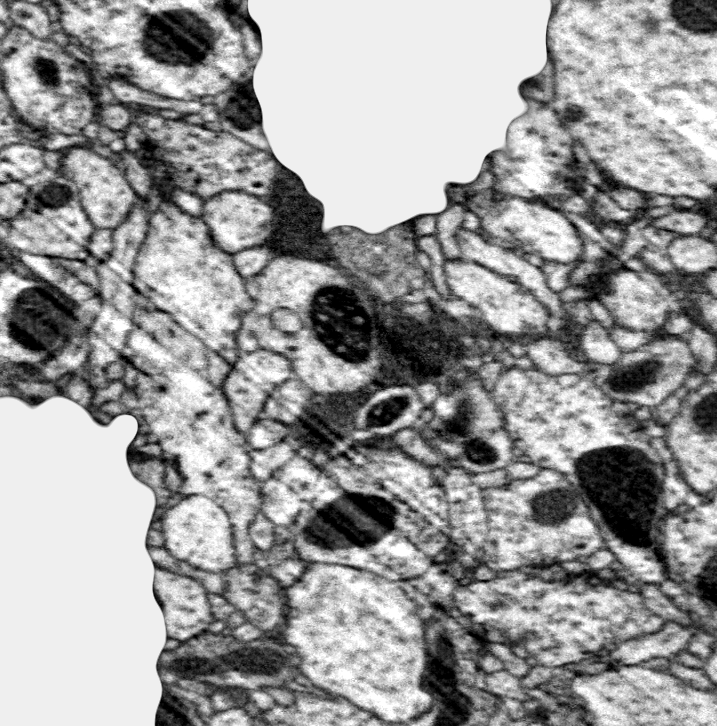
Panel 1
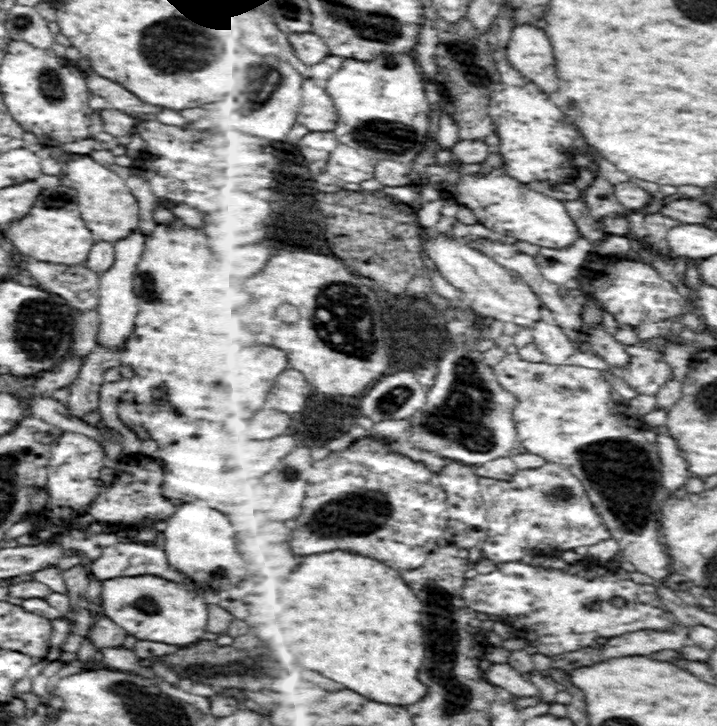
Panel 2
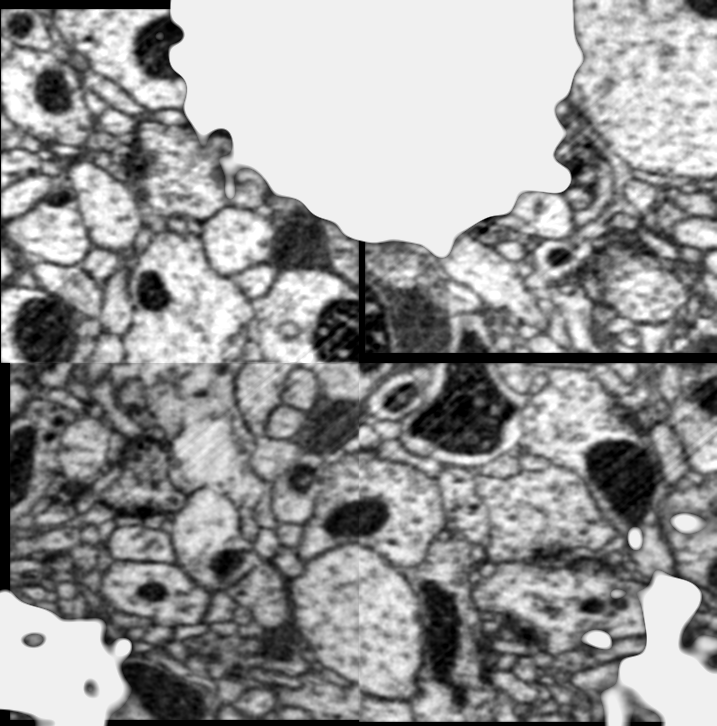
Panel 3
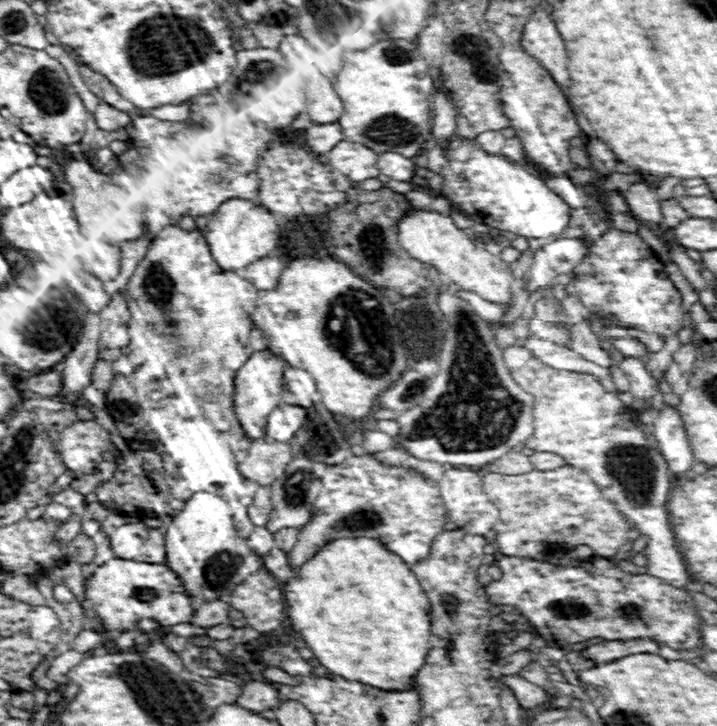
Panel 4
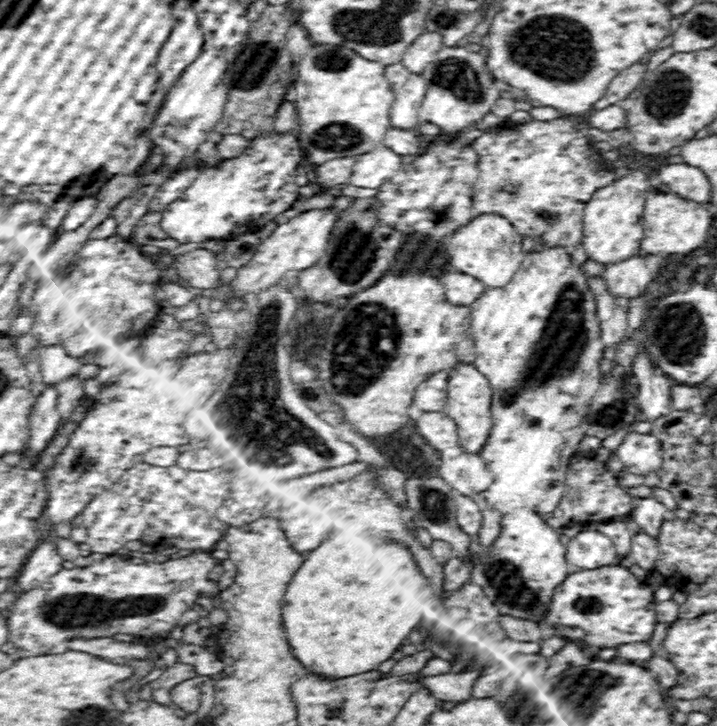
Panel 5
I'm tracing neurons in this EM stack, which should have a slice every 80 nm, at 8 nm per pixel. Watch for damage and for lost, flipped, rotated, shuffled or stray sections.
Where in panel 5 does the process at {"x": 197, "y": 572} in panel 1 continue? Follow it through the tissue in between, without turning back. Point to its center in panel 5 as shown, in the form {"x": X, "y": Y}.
{"x": 590, "y": 549}

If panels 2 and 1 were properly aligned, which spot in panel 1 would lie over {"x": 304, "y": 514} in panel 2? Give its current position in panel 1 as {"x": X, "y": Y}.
{"x": 305, "y": 521}

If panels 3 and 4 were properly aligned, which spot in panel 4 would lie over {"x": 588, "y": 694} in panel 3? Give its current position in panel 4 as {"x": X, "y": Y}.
{"x": 594, "y": 693}

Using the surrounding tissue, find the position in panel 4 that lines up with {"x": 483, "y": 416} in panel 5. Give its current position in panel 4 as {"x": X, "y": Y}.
{"x": 245, "y": 405}

